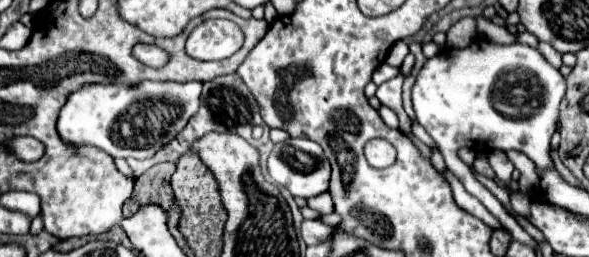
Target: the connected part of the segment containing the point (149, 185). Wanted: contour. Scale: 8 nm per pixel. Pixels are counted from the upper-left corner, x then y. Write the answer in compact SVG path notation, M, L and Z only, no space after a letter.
M165 162L165 164L157 164L151 170L147 170L143 176L135 178L135 190L133 196L125 202L123 206L123 214L131 216L135 214L135 210L139 210L141 206L147 206L151 202L163 206L167 212L171 212L171 216L175 218L175 222L179 222L179 208L175 204L175 196L171 190L171 176L175 172L175 164L173 162Z

